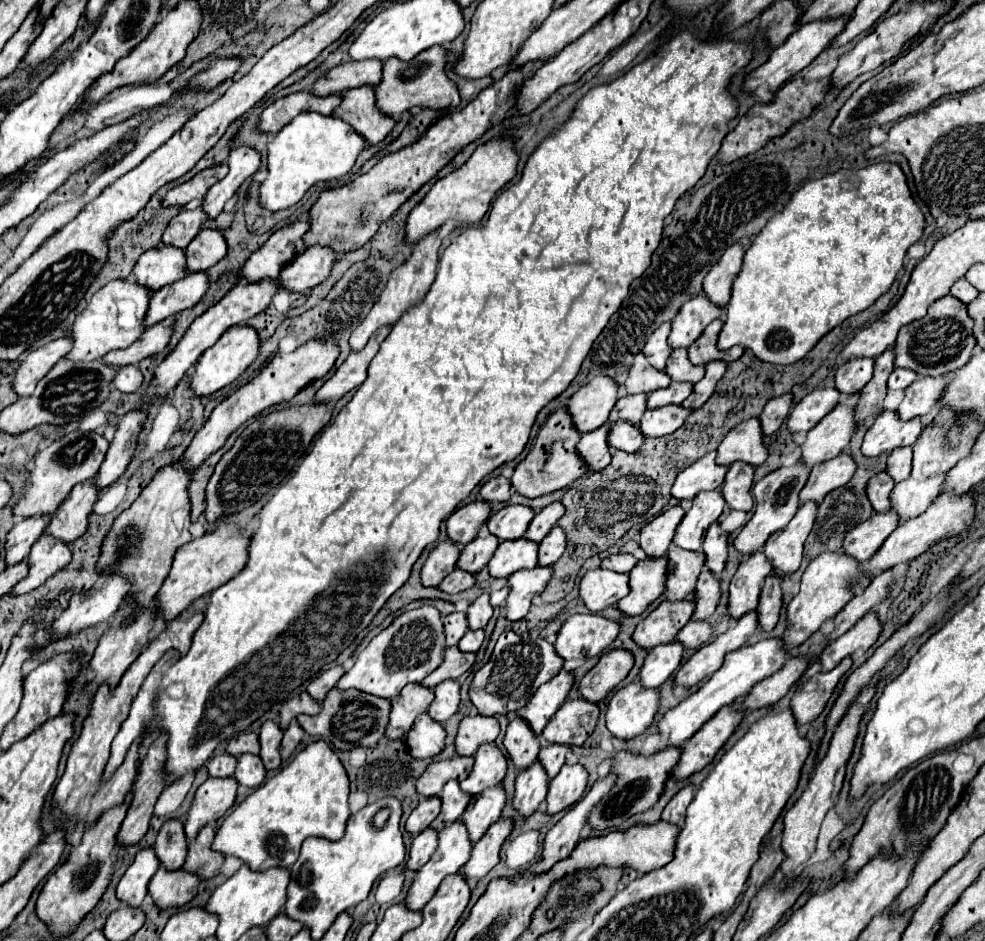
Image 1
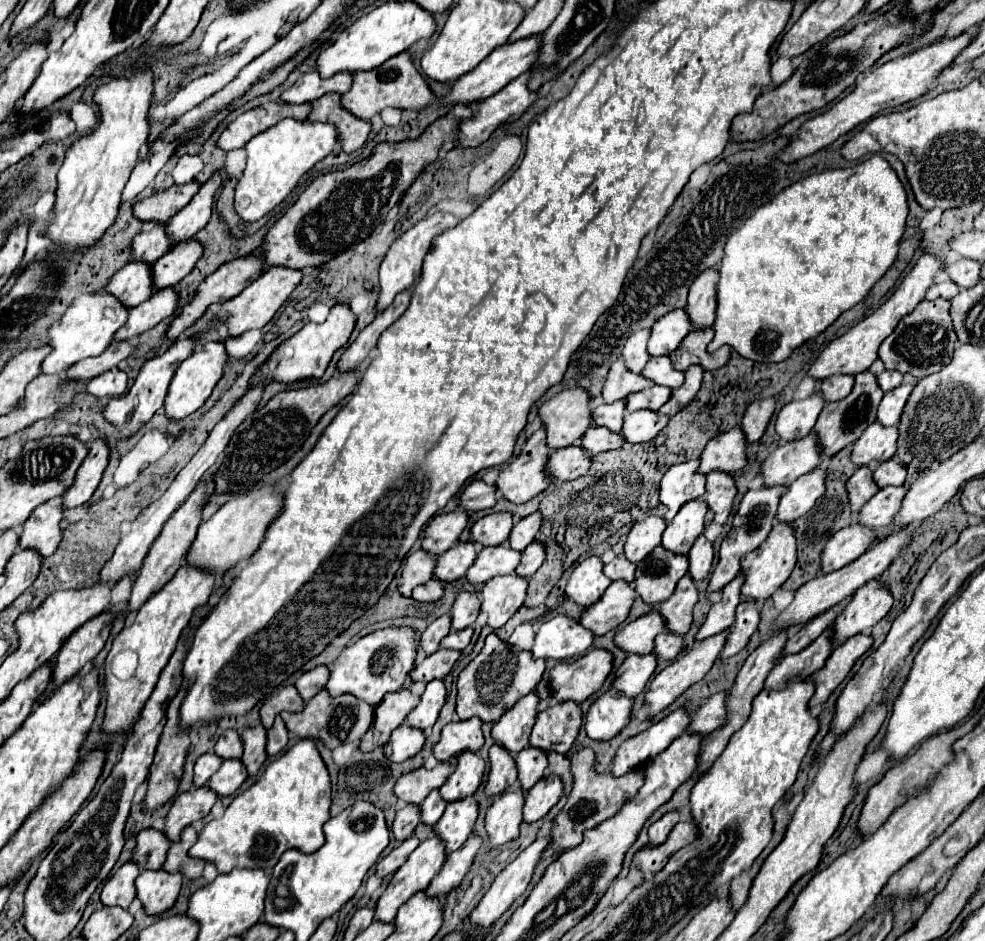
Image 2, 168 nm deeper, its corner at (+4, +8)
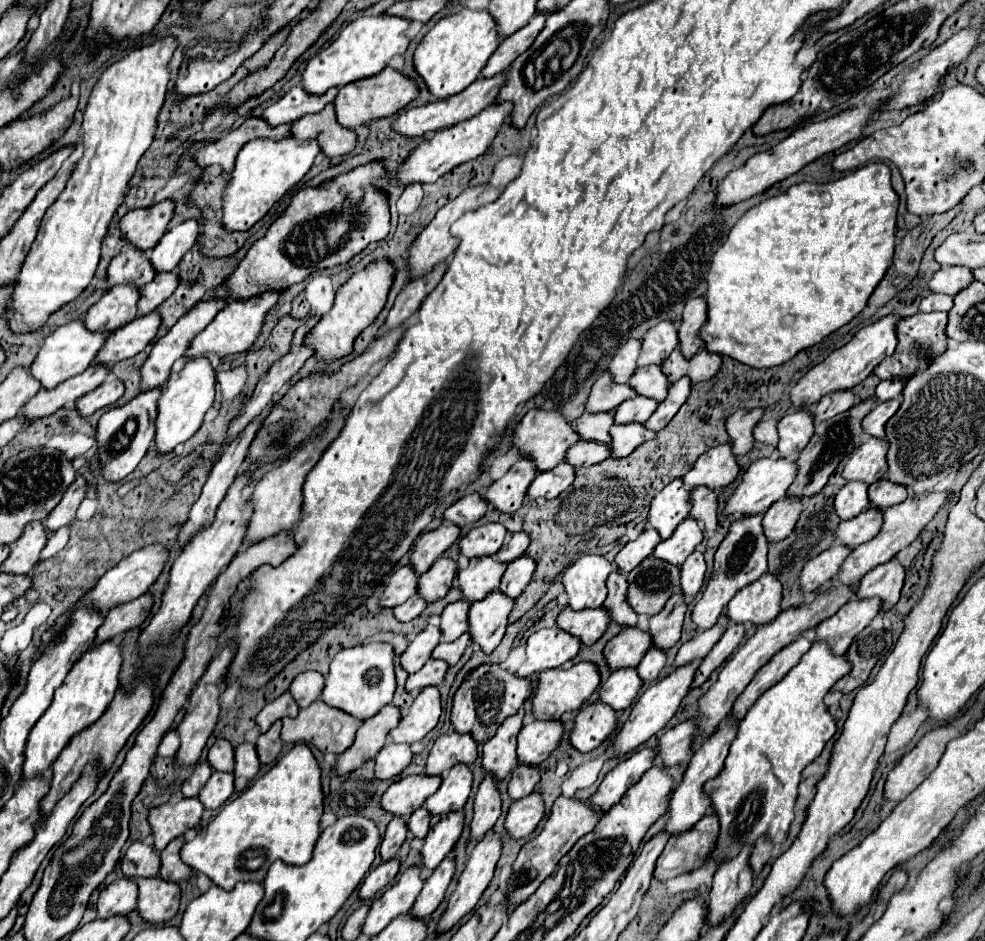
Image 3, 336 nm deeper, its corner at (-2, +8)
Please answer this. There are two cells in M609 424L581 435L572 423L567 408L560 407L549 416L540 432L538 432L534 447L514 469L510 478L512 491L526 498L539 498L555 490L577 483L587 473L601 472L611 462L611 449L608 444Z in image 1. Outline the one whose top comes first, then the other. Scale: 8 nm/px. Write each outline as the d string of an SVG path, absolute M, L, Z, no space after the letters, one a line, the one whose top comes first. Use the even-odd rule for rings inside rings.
M560 407L549 416L540 432L538 432L534 447L532 447L528 455L514 469L514 474L510 478L512 491L516 491L518 495L526 498L539 498L555 490L577 483L587 475L588 467L583 462L583 457L576 453L576 445L581 438L580 432L572 423L570 414L567 408Z
M609 424L581 435L576 445L576 453L583 457L583 462L588 467L587 473L601 472L611 462L611 449L608 444Z

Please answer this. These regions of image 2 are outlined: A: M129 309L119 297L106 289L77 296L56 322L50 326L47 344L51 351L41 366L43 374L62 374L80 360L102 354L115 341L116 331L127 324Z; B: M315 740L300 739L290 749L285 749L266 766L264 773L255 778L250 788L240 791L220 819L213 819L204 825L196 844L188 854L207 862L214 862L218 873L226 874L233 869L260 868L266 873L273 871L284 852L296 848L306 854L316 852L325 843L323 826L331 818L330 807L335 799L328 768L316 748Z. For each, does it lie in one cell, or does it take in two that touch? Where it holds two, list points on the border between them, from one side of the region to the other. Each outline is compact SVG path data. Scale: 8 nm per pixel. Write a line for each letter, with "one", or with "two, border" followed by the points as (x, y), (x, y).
A: one
B: one

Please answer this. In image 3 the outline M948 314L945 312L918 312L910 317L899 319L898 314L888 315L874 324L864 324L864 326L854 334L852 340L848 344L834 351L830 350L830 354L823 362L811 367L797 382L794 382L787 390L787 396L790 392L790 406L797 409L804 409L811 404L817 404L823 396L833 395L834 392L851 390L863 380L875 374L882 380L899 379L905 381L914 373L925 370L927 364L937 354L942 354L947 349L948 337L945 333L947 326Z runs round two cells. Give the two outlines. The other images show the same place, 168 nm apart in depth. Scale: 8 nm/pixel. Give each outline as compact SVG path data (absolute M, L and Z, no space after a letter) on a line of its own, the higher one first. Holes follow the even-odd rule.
M918 312L910 317L899 319L895 324L895 332L898 339L896 343L896 349L893 354L876 366L873 370L873 374L882 380L899 379L905 381L910 376L914 376L914 373L925 370L927 364L937 354L942 354L947 349L948 337L945 333L947 326L948 314L945 312Z
M898 314L888 315L874 324L864 324L864 326L854 334L852 340L848 344L838 348L834 351L830 350L830 354L823 362L811 367L797 382L794 382L787 390L787 396L790 392L790 406L794 406L797 409L804 409L811 404L817 404L823 396L833 395L834 392L851 390L854 386L857 386L863 380L873 374L874 368L880 365L882 360L891 356L896 349L896 343L898 339L895 332L895 324L899 321Z

